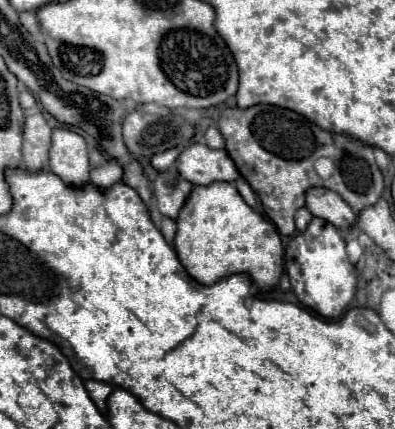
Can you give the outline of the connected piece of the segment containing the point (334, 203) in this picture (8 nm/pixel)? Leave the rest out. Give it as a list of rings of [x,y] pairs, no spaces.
[[[309,187],[305,191],[305,207],[315,217],[333,223],[337,229],[347,229],[355,221],[355,213],[351,211],[351,207],[331,189]]]

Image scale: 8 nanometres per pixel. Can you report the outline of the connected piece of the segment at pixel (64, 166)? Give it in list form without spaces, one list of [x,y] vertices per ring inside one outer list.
[[[67,127],[53,129],[49,169],[55,175],[61,175],[65,183],[85,183],[91,171],[85,139]]]

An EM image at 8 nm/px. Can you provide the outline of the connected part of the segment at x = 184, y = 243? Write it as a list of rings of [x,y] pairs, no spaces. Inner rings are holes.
[[[229,181],[193,187],[179,211],[173,243],[183,267],[201,285],[213,285],[219,277],[233,273],[247,273],[255,285],[267,291],[279,283],[283,273],[283,243],[275,225],[255,213]]]

